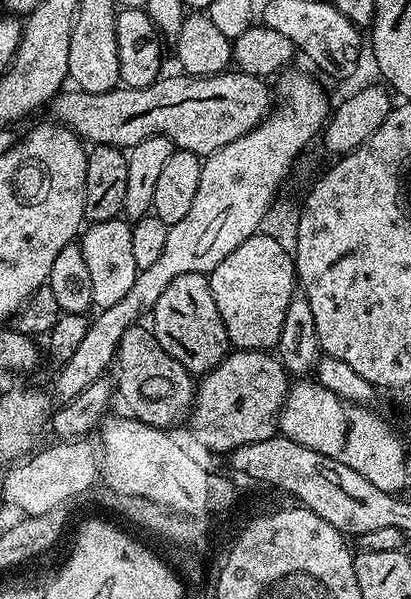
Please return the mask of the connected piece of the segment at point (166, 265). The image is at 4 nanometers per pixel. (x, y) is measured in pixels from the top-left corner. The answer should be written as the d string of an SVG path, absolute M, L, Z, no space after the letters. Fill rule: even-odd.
M288 69L275 80L274 99L275 103L268 116L259 123L250 133L238 137L238 141L230 141L230 145L222 145L213 155L207 156L200 164L200 180L198 181L198 193L194 193L194 202L191 203L186 217L168 228L166 233L166 246L162 248L162 257L150 265L150 269L136 272L134 285L130 285L130 290L118 305L110 305L99 312L97 319L93 318L86 329L86 337L78 345L78 350L70 361L59 364L56 375L56 395L54 399L57 404L69 403L82 389L89 385L94 385L94 381L105 378L104 370L113 366L118 349L118 341L122 339L122 333L133 325L139 324L140 319L151 312L153 305L162 297L162 289L174 281L174 277L182 277L182 273L202 273L208 275L219 263L242 241L246 241L252 235L261 230L260 222L268 215L268 210L272 207L272 202L276 199L276 194L280 191L280 186L288 179L288 174L292 171L292 166L296 163L296 158L307 149L312 143L312 138L319 136L323 132L330 114L328 107L328 95L311 79L308 75L303 75L300 71Z

